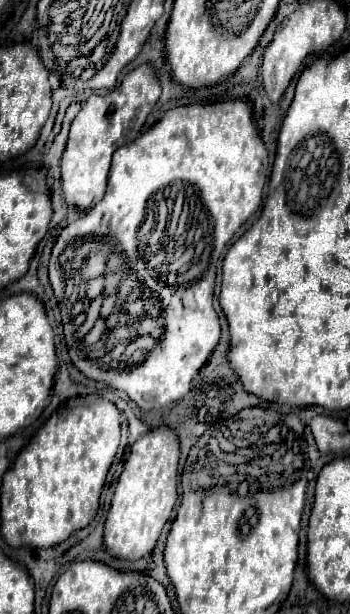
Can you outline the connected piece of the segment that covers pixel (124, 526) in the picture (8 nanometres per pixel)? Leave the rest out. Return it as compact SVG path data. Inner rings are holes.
M159 426L149 434L137 438L125 460L125 468L119 476L111 508L105 520L105 546L117 558L143 558L147 556L169 520L177 494L177 466L179 466L179 436L173 428Z

